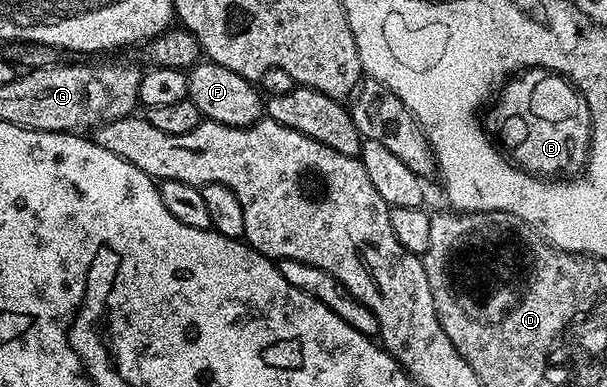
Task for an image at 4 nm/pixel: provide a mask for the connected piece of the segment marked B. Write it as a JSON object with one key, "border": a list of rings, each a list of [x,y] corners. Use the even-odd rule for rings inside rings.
{"border":[[[541,68],[526,69],[504,83],[490,108],[490,131],[497,140],[499,135],[498,143],[523,171],[540,178],[571,178],[582,173],[591,152],[591,111],[570,80]]]}

